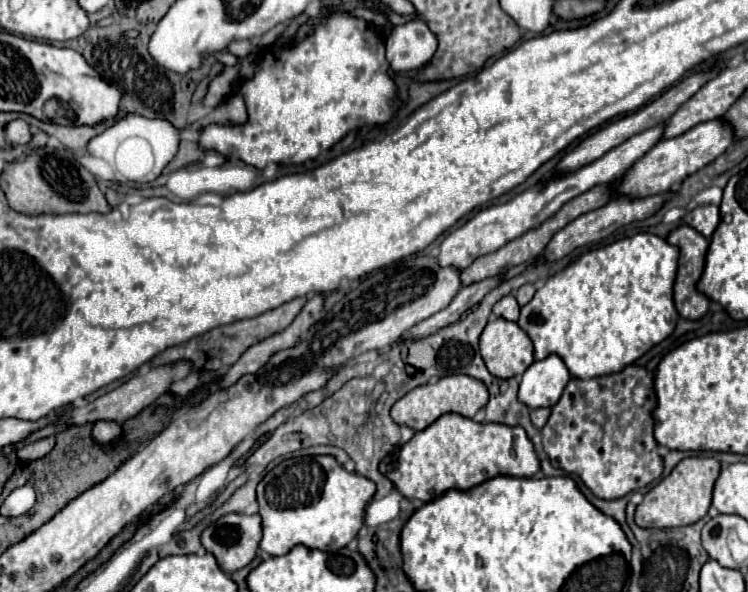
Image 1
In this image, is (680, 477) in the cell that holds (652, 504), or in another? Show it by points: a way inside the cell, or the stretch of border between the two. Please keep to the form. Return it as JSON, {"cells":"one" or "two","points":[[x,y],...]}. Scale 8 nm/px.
{"cells":"one","points":[[654,505]]}

